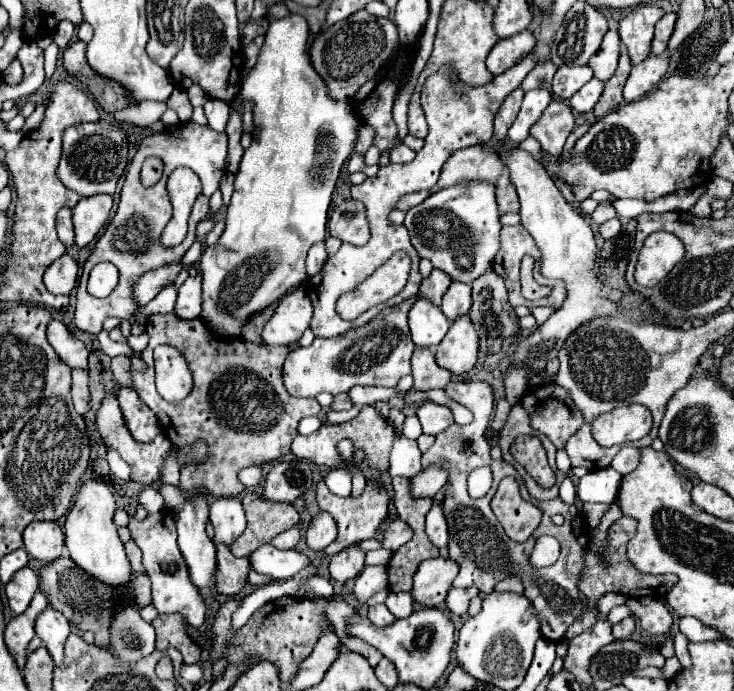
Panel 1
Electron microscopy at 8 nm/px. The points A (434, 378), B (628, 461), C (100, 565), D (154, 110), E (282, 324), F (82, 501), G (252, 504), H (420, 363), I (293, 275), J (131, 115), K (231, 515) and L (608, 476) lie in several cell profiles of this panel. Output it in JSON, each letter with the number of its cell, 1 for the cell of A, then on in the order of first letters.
{"A":1,"B":2,"C":3,"D":4,"E":5,"F":3,"G":6,"H":1,"I":7,"J":4,"K":8,"L":9}

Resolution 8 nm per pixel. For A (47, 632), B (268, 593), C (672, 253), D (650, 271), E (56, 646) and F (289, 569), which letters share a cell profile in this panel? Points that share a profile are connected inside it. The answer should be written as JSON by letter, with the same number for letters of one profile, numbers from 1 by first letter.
{"A":1,"B":2,"C":3,"D":3,"E":1,"F":4}

